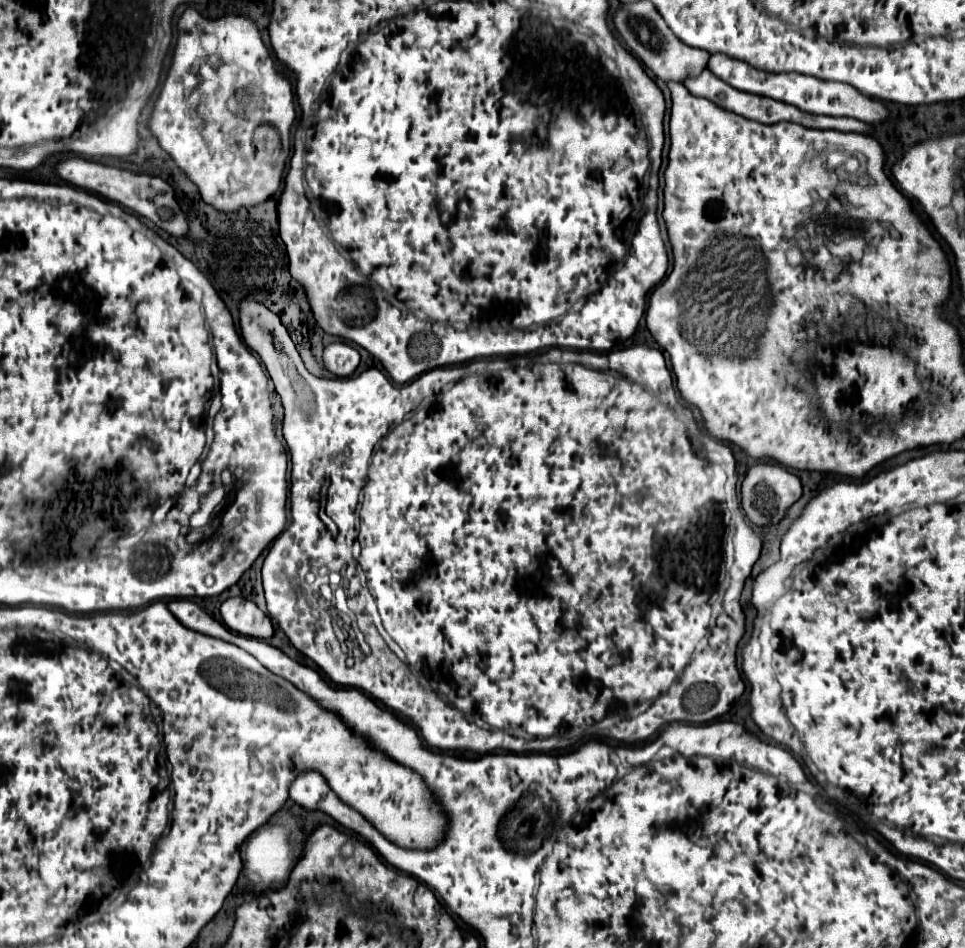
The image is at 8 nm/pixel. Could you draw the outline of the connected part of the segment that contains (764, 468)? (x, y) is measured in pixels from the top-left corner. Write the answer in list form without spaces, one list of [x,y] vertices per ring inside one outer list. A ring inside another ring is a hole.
[[[760,463],[746,473],[740,493],[742,493],[742,509],[750,519],[750,523],[766,527],[766,525],[778,525],[786,517],[786,511],[802,497],[802,483],[794,473],[790,473],[780,465]]]

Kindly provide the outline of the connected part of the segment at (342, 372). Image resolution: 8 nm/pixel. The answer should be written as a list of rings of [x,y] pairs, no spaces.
[[[330,343],[324,349],[324,367],[336,377],[350,377],[360,363],[360,353],[346,343]]]

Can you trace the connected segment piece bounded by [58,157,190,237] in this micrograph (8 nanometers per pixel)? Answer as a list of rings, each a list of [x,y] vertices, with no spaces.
[[[72,157],[66,159],[58,165],[58,175],[62,179],[66,179],[68,183],[72,183],[74,187],[92,191],[112,203],[118,203],[122,207],[128,207],[132,211],[136,211],[138,215],[150,219],[154,225],[158,225],[160,229],[164,229],[166,233],[174,235],[174,237],[188,237],[188,217],[182,213],[176,197],[174,197],[174,189],[168,185],[160,185],[156,183],[154,177],[144,175],[144,173],[132,173],[132,171],[124,171],[124,169],[116,169],[116,167],[108,167],[96,161],[88,161],[82,157]]]

